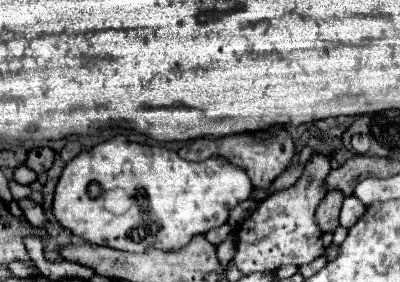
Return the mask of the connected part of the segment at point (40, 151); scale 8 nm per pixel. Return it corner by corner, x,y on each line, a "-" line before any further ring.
31,148
29,156
25,160
25,166
31,168
33,172
37,172
37,174
43,174
51,168
53,158
55,158
55,154
53,154
51,148

